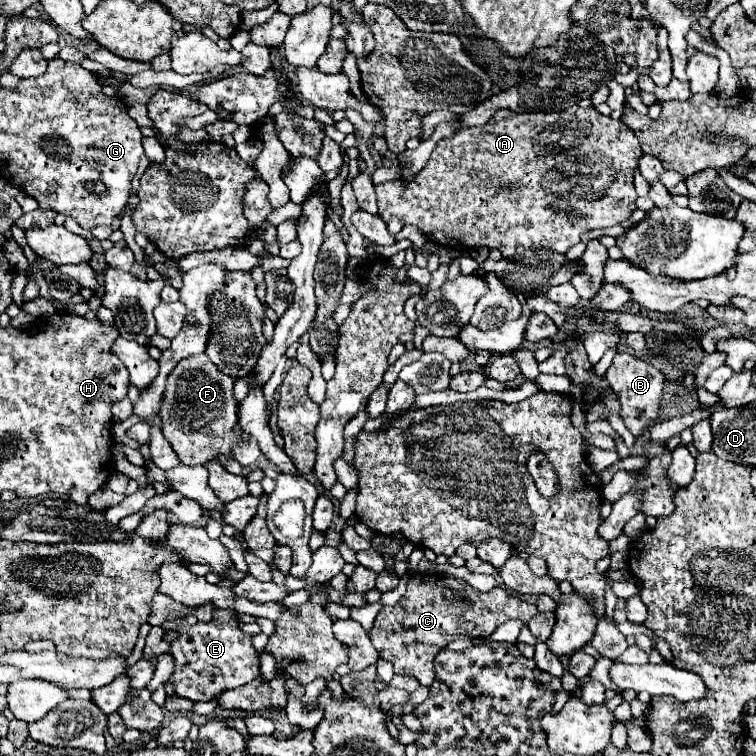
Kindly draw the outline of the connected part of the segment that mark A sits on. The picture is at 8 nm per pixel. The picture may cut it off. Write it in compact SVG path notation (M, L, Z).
M572 105L564 111L556 111L556 113L514 113L510 109L500 109L496 111L496 115L480 127L466 127L460 121L460 115L456 113L428 113L424 117L424 129L422 129L422 139L430 139L434 133L434 125L440 123L448 123L454 127L454 135L452 137L444 137L438 141L436 149L432 151L432 157L428 159L428 163L414 175L412 181L404 181L402 177L394 179L394 181L386 181L382 185L376 185L376 197L378 197L378 215L384 217L384 221L388 223L388 229L392 235L396 235L404 225L414 223L422 235L430 241L444 241L446 249L458 249L458 251L468 251L468 249L476 249L476 247L488 247L488 249L498 249L502 253L504 259L508 257L520 257L530 249L552 249L558 253L568 253L570 247L574 247L576 243L582 241L582 235L586 235L588 231L594 229L606 229L612 225L620 225L626 219L630 219L630 215L636 211L636 187L634 187L634 173L638 171L638 161L642 157L642 149L640 143L636 141L634 131L624 125L624 121L616 121L612 117L600 115L596 111L596 107L578 107Z

